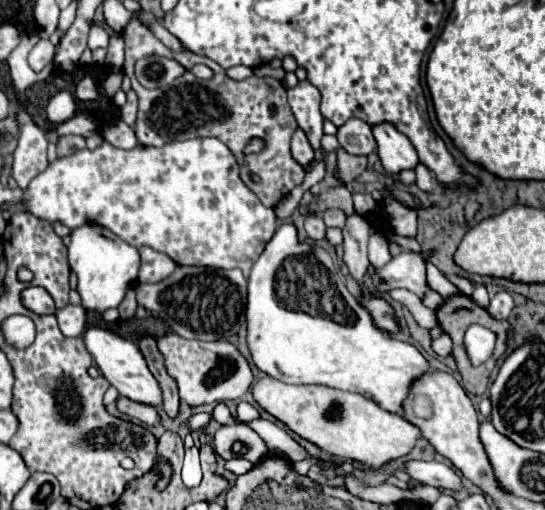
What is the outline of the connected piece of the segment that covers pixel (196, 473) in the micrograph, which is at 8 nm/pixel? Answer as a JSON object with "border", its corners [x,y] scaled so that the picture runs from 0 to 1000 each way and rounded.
{"border":[[[354,875],[339,886],[339,906],[336,906],[336,925],[332,937],[339,945],[339,953],[354,957],[369,949],[369,906],[365,906],[365,878]]]}

